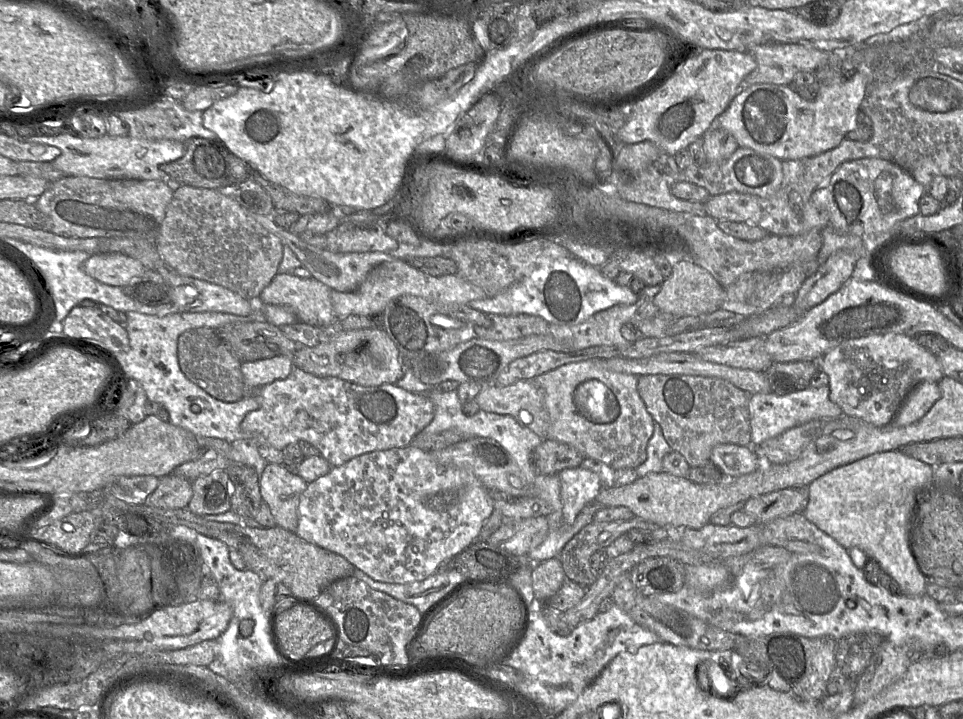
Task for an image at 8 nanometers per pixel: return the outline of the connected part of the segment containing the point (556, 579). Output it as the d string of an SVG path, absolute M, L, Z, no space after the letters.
M557 557L534 564L532 588L536 600L544 604L561 588L566 576Z

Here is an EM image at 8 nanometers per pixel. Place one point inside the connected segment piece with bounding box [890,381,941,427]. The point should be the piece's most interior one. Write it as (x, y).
(921, 398)

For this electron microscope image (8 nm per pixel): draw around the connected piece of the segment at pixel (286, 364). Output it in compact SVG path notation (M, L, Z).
M279 355L272 358L241 363L241 372L245 385L245 396L275 380L285 379L294 368L292 357Z

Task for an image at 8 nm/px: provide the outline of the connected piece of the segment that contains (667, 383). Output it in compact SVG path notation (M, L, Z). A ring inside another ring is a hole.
M682 374L641 375L637 378L637 390L671 449L682 454L690 467L710 462L712 449L719 444L753 448L750 395L732 383L716 377Z

